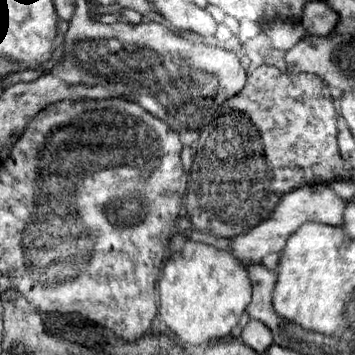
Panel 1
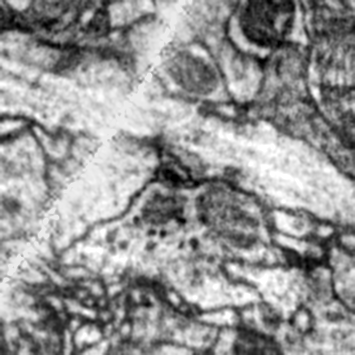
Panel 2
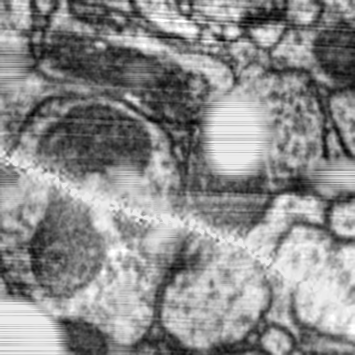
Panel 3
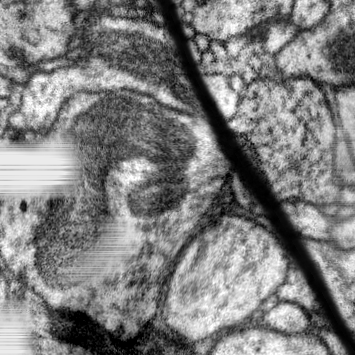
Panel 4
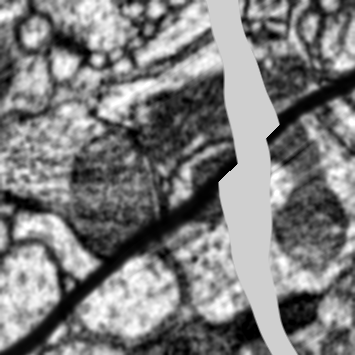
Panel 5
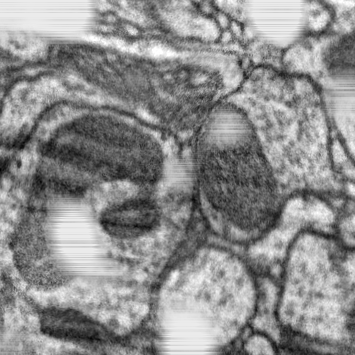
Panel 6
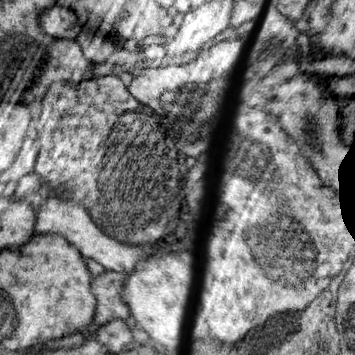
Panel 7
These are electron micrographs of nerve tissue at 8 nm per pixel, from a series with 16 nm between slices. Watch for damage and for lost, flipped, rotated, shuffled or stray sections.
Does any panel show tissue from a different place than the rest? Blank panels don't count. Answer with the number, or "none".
2

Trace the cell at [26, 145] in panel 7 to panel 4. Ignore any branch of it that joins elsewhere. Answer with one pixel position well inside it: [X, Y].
[347, 171]

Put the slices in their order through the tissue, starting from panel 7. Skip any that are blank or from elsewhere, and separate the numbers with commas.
7, 5, 3, 1, 6, 4

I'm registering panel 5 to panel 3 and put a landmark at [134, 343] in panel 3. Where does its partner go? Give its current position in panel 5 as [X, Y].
[211, 321]

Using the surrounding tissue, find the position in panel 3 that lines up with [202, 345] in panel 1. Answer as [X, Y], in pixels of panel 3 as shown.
[210, 352]

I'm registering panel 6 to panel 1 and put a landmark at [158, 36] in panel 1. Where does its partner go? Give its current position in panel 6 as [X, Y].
[156, 49]

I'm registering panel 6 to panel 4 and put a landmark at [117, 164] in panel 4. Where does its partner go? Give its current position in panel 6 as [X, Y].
[99, 184]

